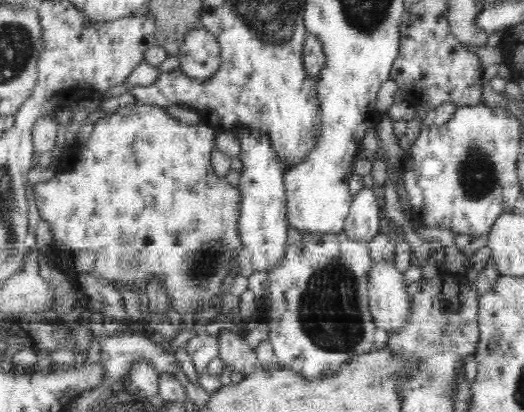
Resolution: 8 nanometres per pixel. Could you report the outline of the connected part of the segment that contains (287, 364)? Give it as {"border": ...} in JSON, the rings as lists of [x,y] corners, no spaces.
{"border":[[[290,228],[290,231],[287,233],[286,259],[283,260],[283,263],[278,265],[277,268],[265,271],[267,272],[267,276],[269,276],[269,295],[265,297],[265,305],[262,305],[261,301],[257,309],[263,321],[266,322],[268,319],[270,320],[269,342],[271,342],[273,346],[273,352],[275,352],[275,356],[277,356],[277,362],[279,362],[281,369],[294,370],[310,379],[323,377],[327,374],[336,373],[336,371],[340,369],[340,366],[343,365],[344,362],[347,362],[349,358],[359,357],[360,354],[371,353],[373,350],[384,348],[390,336],[374,323],[368,302],[369,294],[367,294],[367,289],[370,285],[369,272],[373,264],[374,261],[370,254],[370,245],[368,242],[360,242],[358,239],[351,238],[343,231],[334,234],[320,234],[319,232],[312,234],[311,232],[303,232],[303,230],[300,229]]]}

